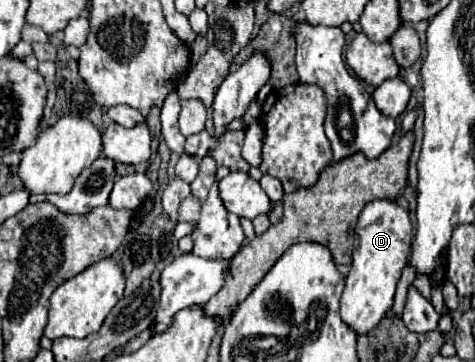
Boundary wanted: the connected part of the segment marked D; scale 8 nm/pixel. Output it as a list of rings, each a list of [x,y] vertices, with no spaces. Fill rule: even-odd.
[[[375,200],[367,204],[355,228],[355,246],[351,272],[341,296],[341,320],[359,336],[369,334],[381,318],[391,310],[401,270],[411,254],[413,224],[409,212],[391,200]]]

